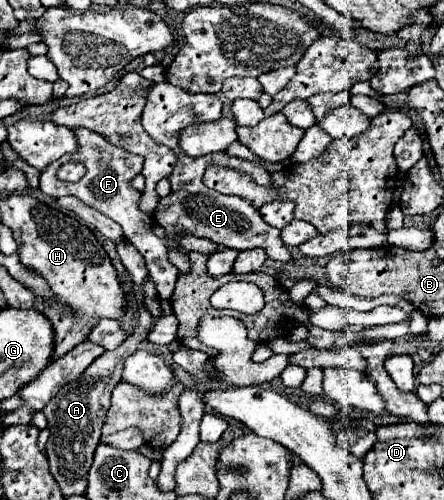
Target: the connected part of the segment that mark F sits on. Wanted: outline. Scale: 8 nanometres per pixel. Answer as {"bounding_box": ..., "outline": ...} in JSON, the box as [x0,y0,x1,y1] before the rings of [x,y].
{"bounding_box":[40,129,178,299],"outline":[[[78,129],[74,133],[76,133],[76,137],[80,141],[80,151],[74,157],[68,155],[68,159],[76,161],[76,163],[82,163],[86,167],[86,175],[78,183],[58,181],[56,171],[58,171],[60,165],[54,161],[54,165],[50,165],[40,175],[40,189],[50,197],[74,195],[74,197],[82,199],[86,205],[90,205],[90,207],[98,209],[100,213],[108,215],[110,219],[114,219],[124,229],[124,237],[144,257],[146,267],[148,267],[148,275],[152,277],[152,283],[156,287],[158,297],[160,299],[170,299],[172,291],[174,291],[174,283],[178,279],[178,269],[168,259],[168,251],[170,251],[168,245],[172,245],[172,241],[168,241],[168,233],[164,233],[166,231],[164,227],[158,225],[158,231],[152,231],[154,219],[140,209],[142,193],[132,189],[132,185],[130,185],[132,179],[141,173],[144,159],[138,155],[132,155],[132,153],[128,153],[124,149],[118,149],[114,145],[108,145],[104,141],[104,137],[100,137],[98,133],[92,133],[88,129]]]}

